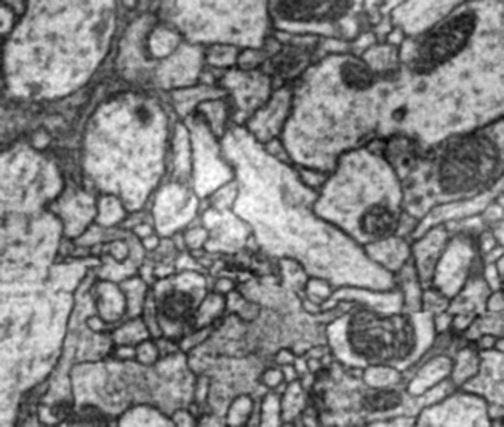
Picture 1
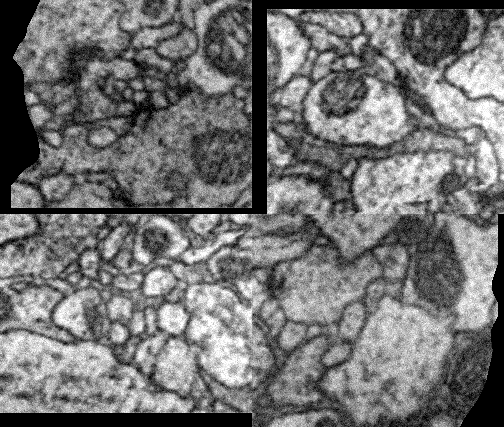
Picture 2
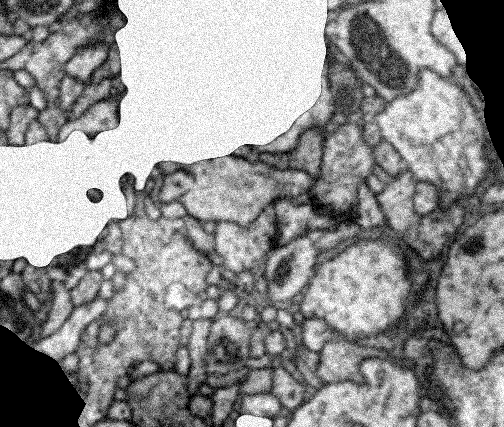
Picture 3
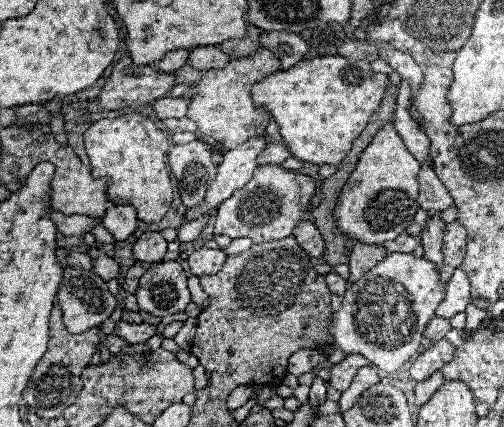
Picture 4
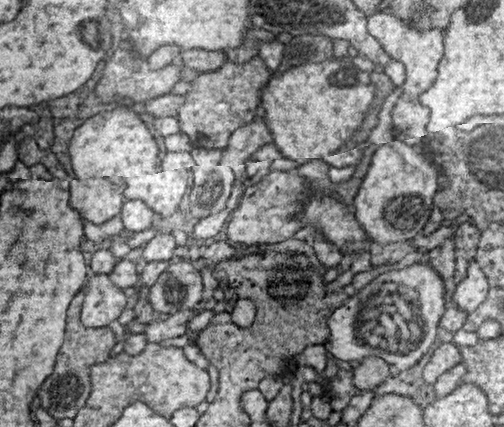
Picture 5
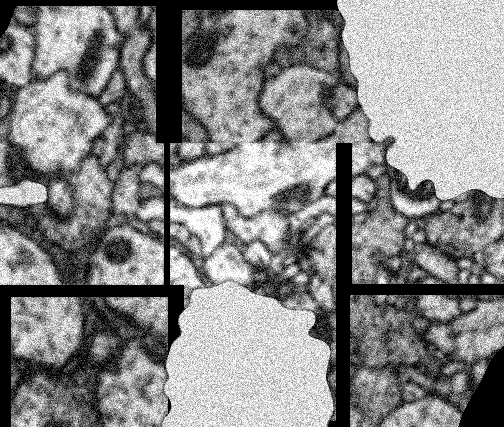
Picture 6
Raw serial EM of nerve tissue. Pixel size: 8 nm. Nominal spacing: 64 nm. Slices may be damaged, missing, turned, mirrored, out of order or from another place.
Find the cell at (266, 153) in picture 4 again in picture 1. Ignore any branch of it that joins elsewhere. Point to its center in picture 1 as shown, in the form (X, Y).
(275, 148)

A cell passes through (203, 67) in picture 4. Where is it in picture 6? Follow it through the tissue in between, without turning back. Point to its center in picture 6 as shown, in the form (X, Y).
(106, 149)

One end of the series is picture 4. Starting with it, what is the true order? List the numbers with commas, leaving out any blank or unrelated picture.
4, 2, 5, 3, 1, 6

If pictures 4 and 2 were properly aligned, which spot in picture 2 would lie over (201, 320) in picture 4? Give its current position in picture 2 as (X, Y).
(159, 203)

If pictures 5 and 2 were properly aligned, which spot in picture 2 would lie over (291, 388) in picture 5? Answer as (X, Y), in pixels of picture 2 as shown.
(129, 105)

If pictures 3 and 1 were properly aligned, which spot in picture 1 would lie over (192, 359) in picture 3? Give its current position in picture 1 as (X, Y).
(187, 332)

